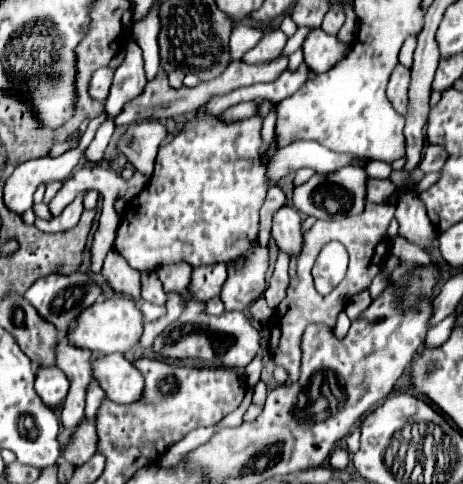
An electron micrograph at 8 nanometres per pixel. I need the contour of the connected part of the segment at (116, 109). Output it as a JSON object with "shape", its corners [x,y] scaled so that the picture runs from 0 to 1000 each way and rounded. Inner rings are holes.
{"shape":[[[283,79],[270,95],[270,124],[248,149],[244,178],[227,211],[227,236],[231,236],[227,248],[248,248],[266,231],[270,215],[309,190],[313,174],[317,165],[313,165],[313,145],[309,145],[305,99]]]}

